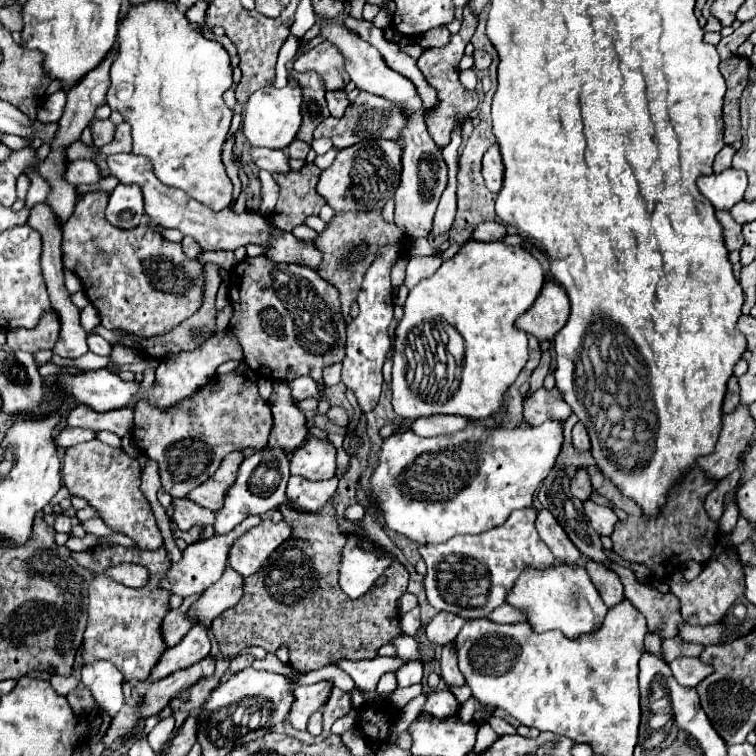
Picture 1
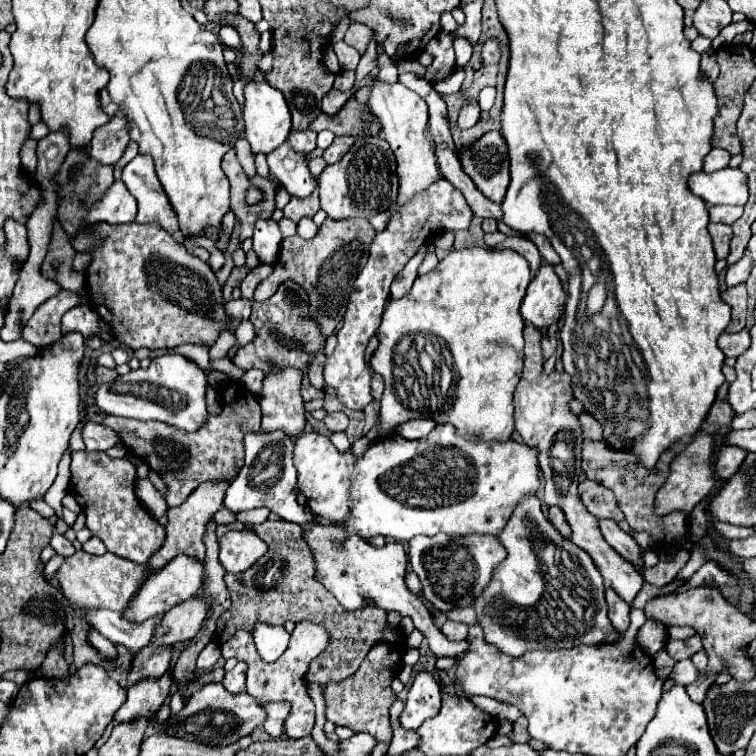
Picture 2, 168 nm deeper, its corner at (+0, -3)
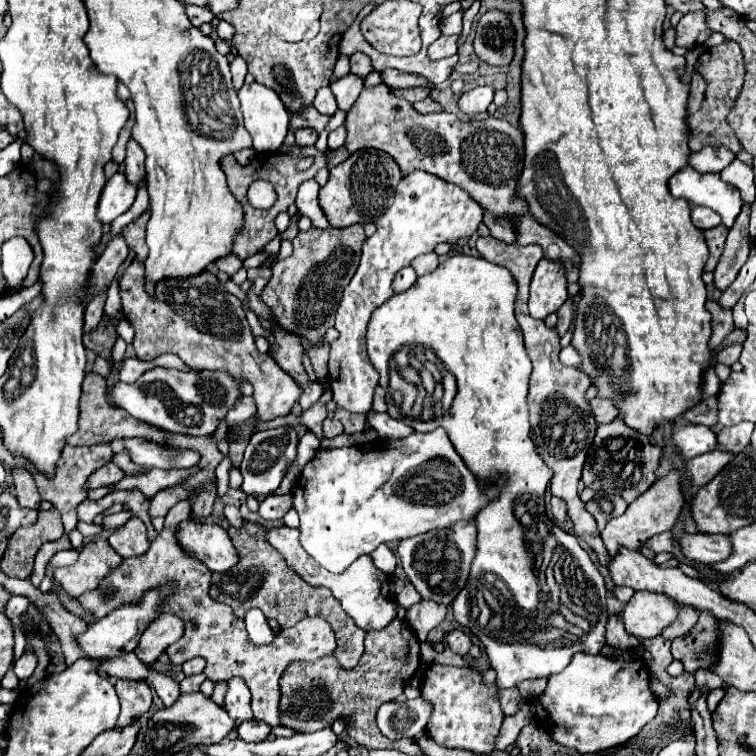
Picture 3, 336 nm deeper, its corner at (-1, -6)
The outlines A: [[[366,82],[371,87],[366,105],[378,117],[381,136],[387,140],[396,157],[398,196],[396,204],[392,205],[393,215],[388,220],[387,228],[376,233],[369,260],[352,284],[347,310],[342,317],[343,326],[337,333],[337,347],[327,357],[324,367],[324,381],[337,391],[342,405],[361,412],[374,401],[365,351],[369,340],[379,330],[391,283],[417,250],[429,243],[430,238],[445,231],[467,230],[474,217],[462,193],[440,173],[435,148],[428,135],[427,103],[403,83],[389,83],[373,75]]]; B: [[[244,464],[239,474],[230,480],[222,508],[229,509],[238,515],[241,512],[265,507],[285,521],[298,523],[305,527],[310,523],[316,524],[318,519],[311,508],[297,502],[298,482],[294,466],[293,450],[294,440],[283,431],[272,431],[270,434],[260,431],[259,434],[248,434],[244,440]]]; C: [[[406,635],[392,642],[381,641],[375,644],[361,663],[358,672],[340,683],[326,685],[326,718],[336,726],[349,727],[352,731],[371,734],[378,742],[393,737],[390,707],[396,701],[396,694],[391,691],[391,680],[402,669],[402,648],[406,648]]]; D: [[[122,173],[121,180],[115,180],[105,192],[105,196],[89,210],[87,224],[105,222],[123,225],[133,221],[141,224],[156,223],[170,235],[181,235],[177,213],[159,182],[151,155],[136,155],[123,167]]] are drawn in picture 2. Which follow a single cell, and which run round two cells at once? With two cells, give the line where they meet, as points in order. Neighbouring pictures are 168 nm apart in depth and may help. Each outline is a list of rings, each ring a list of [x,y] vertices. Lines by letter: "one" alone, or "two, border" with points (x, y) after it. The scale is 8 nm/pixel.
A: two, border (441, 175), (422, 193), (417, 194), (401, 205), (396, 204)
B: one
C: one
D: two, border (122, 179), (122, 182), (137, 203), (135, 220)

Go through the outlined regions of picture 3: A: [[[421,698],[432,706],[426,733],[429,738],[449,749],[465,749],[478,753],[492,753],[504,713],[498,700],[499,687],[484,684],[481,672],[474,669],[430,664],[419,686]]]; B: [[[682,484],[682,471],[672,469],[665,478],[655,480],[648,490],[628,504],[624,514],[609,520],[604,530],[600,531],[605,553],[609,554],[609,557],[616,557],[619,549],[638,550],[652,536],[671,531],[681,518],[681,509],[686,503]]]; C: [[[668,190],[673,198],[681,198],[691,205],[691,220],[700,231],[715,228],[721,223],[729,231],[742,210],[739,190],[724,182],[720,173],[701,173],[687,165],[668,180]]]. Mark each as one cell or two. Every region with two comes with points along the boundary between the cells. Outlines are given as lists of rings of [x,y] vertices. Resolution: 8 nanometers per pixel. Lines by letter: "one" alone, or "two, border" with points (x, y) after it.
A: one
B: one
C: two, border (691, 205), (704, 205), (713, 209), (720, 216), (721, 222)

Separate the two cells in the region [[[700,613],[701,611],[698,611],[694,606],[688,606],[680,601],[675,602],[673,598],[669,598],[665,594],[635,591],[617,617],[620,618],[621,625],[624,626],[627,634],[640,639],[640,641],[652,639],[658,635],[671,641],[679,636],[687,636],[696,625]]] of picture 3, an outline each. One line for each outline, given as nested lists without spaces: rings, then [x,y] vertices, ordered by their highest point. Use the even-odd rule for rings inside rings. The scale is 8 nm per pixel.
[[[635,591],[626,607],[617,614],[617,617],[620,618],[621,625],[624,626],[627,634],[640,639],[640,641],[644,641],[661,635],[664,628],[676,620],[677,603],[673,598],[669,598],[665,594]]]
[[[680,601],[676,603],[676,620],[672,624],[669,624],[669,626],[666,626],[661,632],[661,635],[668,641],[674,640],[674,638],[678,638],[679,636],[687,636],[690,630],[693,630],[701,613],[694,606],[688,606]]]

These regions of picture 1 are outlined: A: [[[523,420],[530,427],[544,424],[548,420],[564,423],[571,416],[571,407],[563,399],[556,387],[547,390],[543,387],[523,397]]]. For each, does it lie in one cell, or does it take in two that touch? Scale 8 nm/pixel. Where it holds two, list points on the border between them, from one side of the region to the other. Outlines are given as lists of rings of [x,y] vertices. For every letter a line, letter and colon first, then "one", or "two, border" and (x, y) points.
A: one

